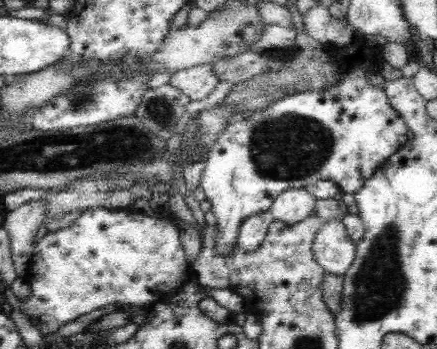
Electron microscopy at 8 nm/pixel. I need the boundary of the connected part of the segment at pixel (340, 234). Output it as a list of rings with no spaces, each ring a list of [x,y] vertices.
[[[341,218],[326,220],[315,234],[314,258],[326,273],[343,277],[355,259],[356,243],[348,236]]]

